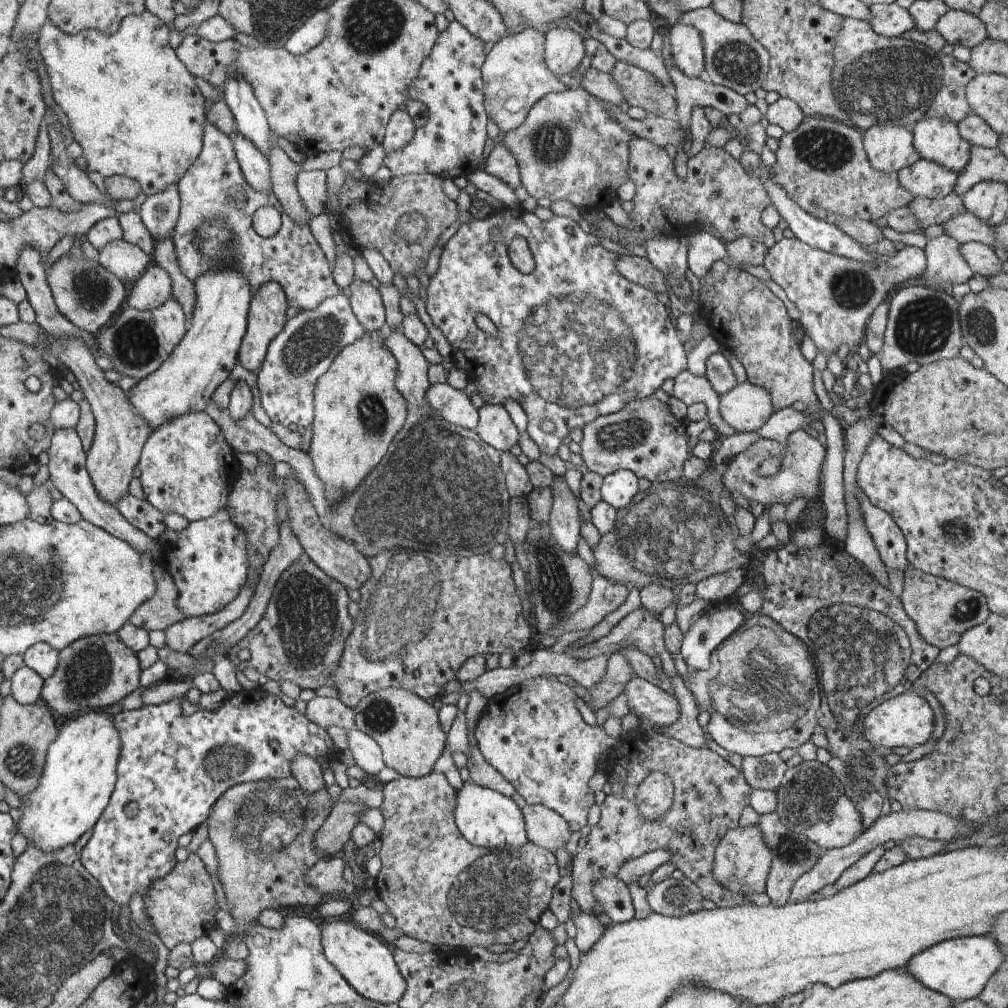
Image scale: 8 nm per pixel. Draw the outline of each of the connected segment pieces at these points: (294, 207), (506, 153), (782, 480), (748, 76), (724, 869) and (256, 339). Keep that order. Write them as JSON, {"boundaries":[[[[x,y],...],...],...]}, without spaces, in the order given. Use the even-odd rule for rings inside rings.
{"boundaries":[[[[279,145],[269,148],[267,160],[270,164],[270,186],[276,200],[296,224],[306,224],[311,217],[297,190],[297,172],[300,168]]],[[[496,140],[496,146],[488,156],[485,172],[499,177],[514,190],[522,185],[520,164],[513,152],[501,141]]],[[[799,429],[792,436],[792,448],[790,450],[790,462],[793,466],[788,466],[788,471],[774,476],[760,476],[758,469],[762,462],[773,456],[781,456],[786,451],[786,445],[774,439],[760,437],[747,450],[738,454],[729,462],[728,469],[724,474],[724,484],[726,490],[731,494],[736,493],[748,501],[758,502],[759,507],[774,505],[776,503],[790,505],[795,499],[804,499],[812,504],[812,501],[821,491],[821,469],[826,455],[826,446],[823,440],[812,438],[806,430]]],[[[711,7],[682,12],[677,23],[694,28],[703,43],[706,79],[745,95],[765,83],[769,72],[769,53],[741,23],[733,24],[719,16]]],[[[738,826],[730,828],[718,842],[715,851],[716,862],[713,864],[713,874],[720,884],[730,892],[740,892],[749,897],[756,892],[766,890],[766,878],[773,870],[773,851],[766,844],[760,826]]],[[[270,281],[258,287],[258,292],[250,300],[248,330],[241,346],[241,359],[238,360],[238,364],[241,364],[246,370],[257,372],[262,367],[268,344],[272,343],[285,328],[288,303],[285,289],[278,282]]]]}

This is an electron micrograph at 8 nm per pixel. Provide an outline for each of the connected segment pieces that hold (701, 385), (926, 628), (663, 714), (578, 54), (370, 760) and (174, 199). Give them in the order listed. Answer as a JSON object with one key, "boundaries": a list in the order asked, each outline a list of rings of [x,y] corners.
{"boundaries":[[[[686,368],[674,380],[674,392],[670,396],[676,397],[687,406],[693,403],[716,402],[716,392],[706,377],[697,378]]],[[[912,567],[907,568],[904,572],[905,586],[900,597],[904,610],[916,623],[922,638],[927,643],[938,646],[940,650],[953,644],[959,644],[964,632],[986,622],[990,616],[987,598],[980,592]]],[[[632,677],[624,685],[623,692],[630,711],[660,727],[674,724],[680,716],[678,699],[642,677]]],[[[560,26],[545,34],[545,64],[556,75],[570,75],[585,57],[585,44],[581,36]]],[[[351,729],[346,732],[348,733],[348,749],[352,751],[356,765],[366,775],[378,774],[385,768],[381,749],[368,734],[359,729]]],[[[170,186],[162,194],[149,196],[141,206],[141,219],[158,242],[173,235],[181,206],[177,186]]]]}

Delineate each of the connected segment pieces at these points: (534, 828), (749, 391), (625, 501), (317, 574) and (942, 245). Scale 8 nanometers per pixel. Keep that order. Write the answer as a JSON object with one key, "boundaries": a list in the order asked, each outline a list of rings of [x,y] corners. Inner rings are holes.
{"boundaries":[[[[527,804],[522,812],[525,812],[529,840],[550,852],[564,848],[572,836],[566,820],[543,804]]],[[[748,380],[720,396],[720,415],[738,433],[757,432],[775,411],[769,393]]],[[[627,469],[608,474],[600,488],[601,501],[620,511],[630,505],[639,493],[639,479]]],[[[312,559],[310,562],[300,562],[300,560],[295,560],[294,564],[290,566],[290,568],[286,568],[284,574],[280,576],[280,580],[274,586],[274,592],[272,593],[272,598],[270,598],[270,602],[266,607],[264,616],[262,616],[262,620],[260,625],[256,625],[254,630],[251,630],[242,641],[239,641],[235,647],[230,649],[227,652],[226,657],[231,661],[231,664],[238,671],[244,671],[246,668],[254,667],[258,670],[260,675],[266,675],[271,680],[276,681],[277,683],[280,680],[287,680],[295,683],[300,687],[300,689],[317,689],[322,686],[334,686],[333,682],[333,674],[337,670],[338,664],[341,661],[341,657],[344,655],[345,651],[345,641],[349,639],[350,632],[353,631],[354,624],[353,618],[350,617],[348,613],[348,604],[350,604],[350,597],[348,596],[348,592],[345,586],[342,586],[340,582],[336,582],[333,578],[330,578]],[[245,649],[250,651],[250,660],[242,661],[238,658],[238,652],[240,650]]],[[[947,234],[930,240],[924,250],[927,262],[923,278],[938,287],[968,282],[973,272],[962,252],[959,252],[960,246],[962,243]]]]}

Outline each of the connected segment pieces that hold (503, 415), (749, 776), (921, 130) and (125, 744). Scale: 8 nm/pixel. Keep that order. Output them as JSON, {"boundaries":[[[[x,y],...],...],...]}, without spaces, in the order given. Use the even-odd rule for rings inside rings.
{"boundaries":[[[[485,404],[480,413],[481,422],[475,428],[478,436],[498,451],[512,450],[512,446],[520,438],[520,432],[513,420],[510,420],[509,412],[504,410],[504,406]]],[[[768,753],[764,756],[745,756],[742,760],[742,768],[746,780],[755,789],[775,790],[782,782],[784,773],[789,769],[786,761],[776,753]]],[[[926,117],[915,124],[912,134],[921,159],[958,174],[966,168],[972,146],[960,137],[955,121]]],[[[261,691],[260,700],[255,696],[226,698],[218,710],[207,712],[199,709],[191,716],[183,715],[181,702],[182,698],[177,697],[160,705],[143,705],[140,709],[122,712],[112,718],[121,738],[116,788],[80,856],[86,870],[101,882],[102,888],[110,900],[118,904],[118,908],[129,905],[134,894],[140,894],[145,899],[148,888],[172,872],[177,866],[174,854],[178,848],[178,838],[182,834],[192,833],[196,826],[208,820],[214,804],[231,787],[239,783],[290,777],[293,759],[299,753],[316,759],[317,756],[326,758],[330,754],[328,748],[331,752],[336,750],[336,746],[332,749],[327,730],[313,724],[296,708],[286,706],[280,696]],[[274,740],[280,744],[280,750],[272,748]],[[131,802],[136,802],[138,806],[136,816],[128,816],[124,812]]]]}

